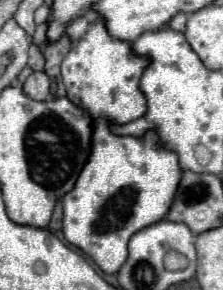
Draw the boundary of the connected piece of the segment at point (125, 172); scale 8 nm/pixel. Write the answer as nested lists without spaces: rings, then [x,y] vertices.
[[[98,16],[84,38],[72,46],[72,50],[66,54],[62,60],[62,78],[66,86],[68,100],[74,102],[78,108],[82,108],[90,118],[92,118],[92,148],[90,156],[70,192],[64,194],[62,204],[64,204],[64,218],[62,218],[62,232],[64,238],[80,248],[86,256],[90,256],[96,266],[106,272],[106,274],[116,274],[120,266],[126,262],[128,256],[128,240],[132,234],[138,230],[156,224],[166,218],[180,178],[182,178],[182,168],[178,162],[178,154],[174,150],[166,150],[158,132],[148,130],[142,138],[130,138],[130,136],[118,136],[112,134],[110,122],[112,124],[128,124],[130,120],[138,120],[146,114],[146,96],[142,96],[140,90],[140,78],[146,66],[150,64],[148,56],[138,56],[132,50],[130,42],[116,40],[106,32],[106,24],[102,16]]]

